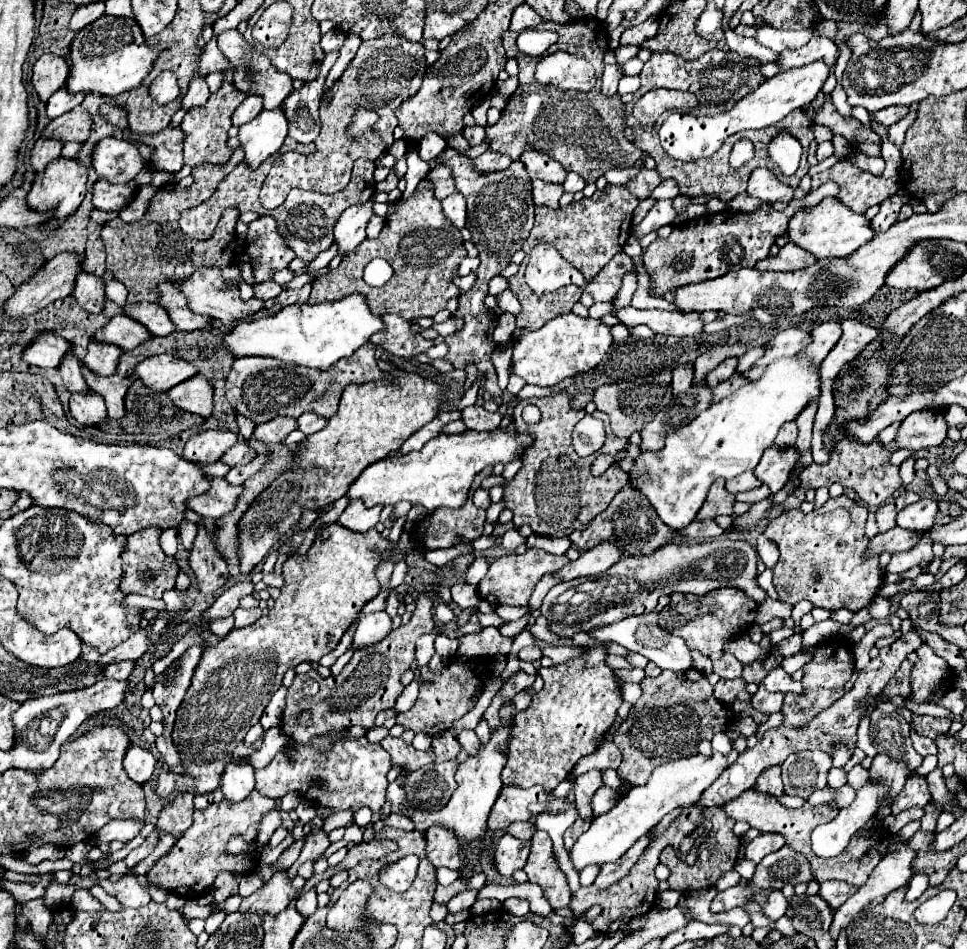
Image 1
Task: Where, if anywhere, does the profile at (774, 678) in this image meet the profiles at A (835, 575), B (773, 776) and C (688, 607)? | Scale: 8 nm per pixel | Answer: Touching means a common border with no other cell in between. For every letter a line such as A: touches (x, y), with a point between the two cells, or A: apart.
A: apart
B: apart
C: apart

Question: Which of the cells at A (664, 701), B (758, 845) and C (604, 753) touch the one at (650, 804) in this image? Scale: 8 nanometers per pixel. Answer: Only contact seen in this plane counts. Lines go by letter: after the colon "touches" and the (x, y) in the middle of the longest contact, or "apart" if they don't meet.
A: touches (663, 764)
B: apart
C: apart

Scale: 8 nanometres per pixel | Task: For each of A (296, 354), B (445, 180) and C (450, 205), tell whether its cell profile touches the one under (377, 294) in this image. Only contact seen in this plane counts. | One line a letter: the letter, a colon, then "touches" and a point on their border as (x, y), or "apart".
A: touches (348, 296)
B: touches (433, 189)
C: touches (446, 216)

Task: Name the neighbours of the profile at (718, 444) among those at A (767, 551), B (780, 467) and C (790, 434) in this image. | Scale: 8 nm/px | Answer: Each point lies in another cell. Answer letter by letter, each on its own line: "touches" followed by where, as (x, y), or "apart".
A: apart
B: touches (761, 456)
C: touches (779, 430)

